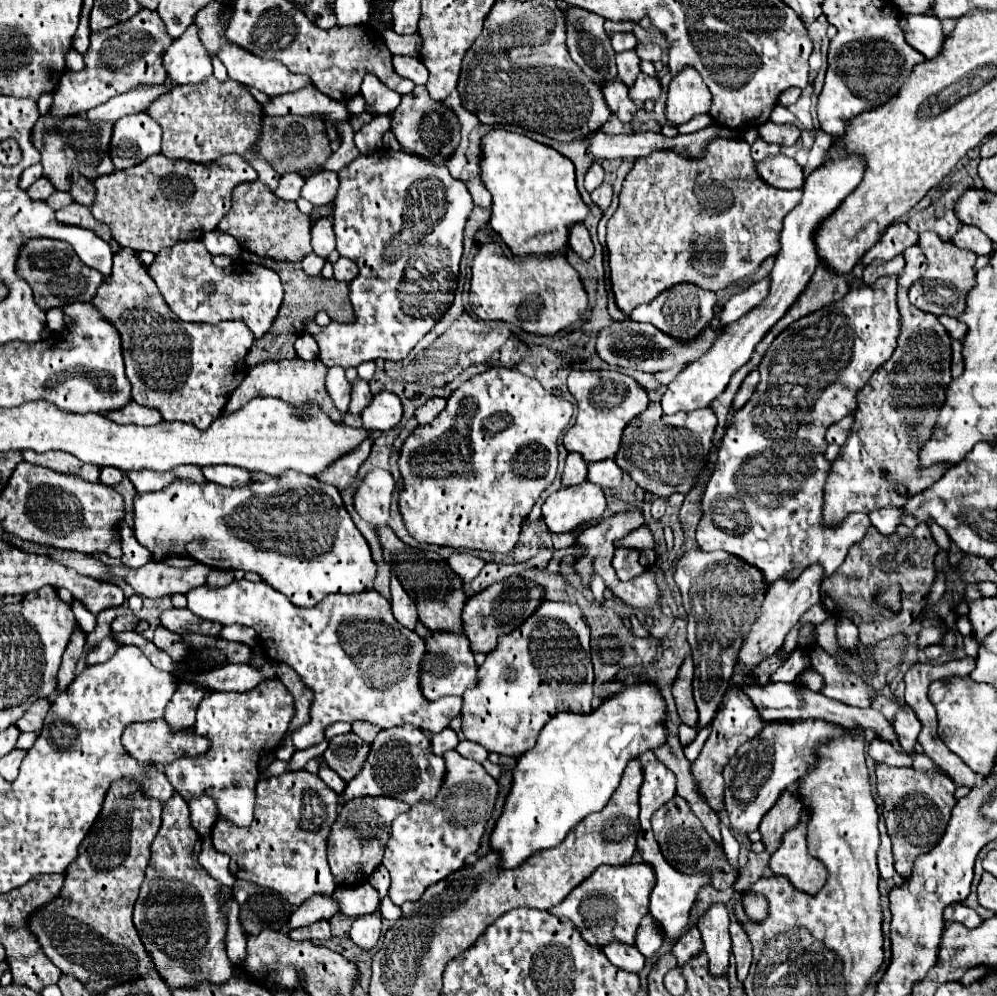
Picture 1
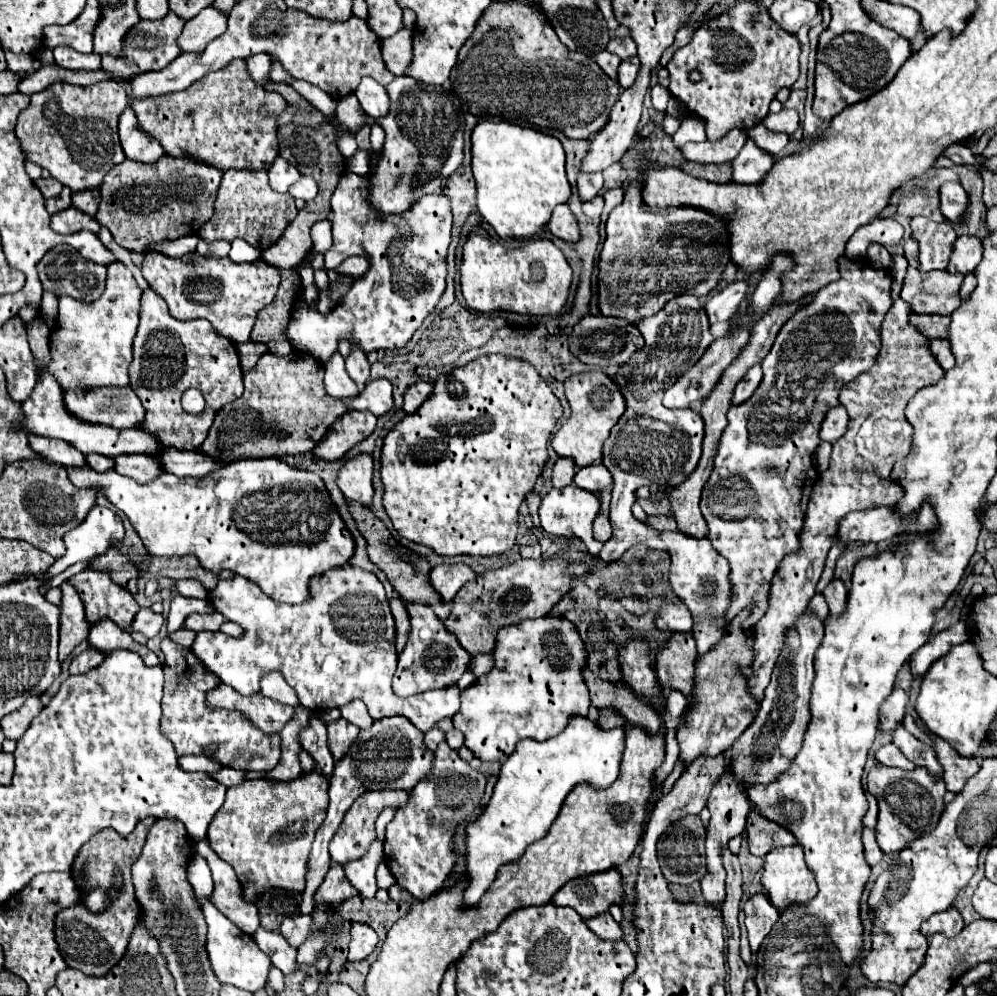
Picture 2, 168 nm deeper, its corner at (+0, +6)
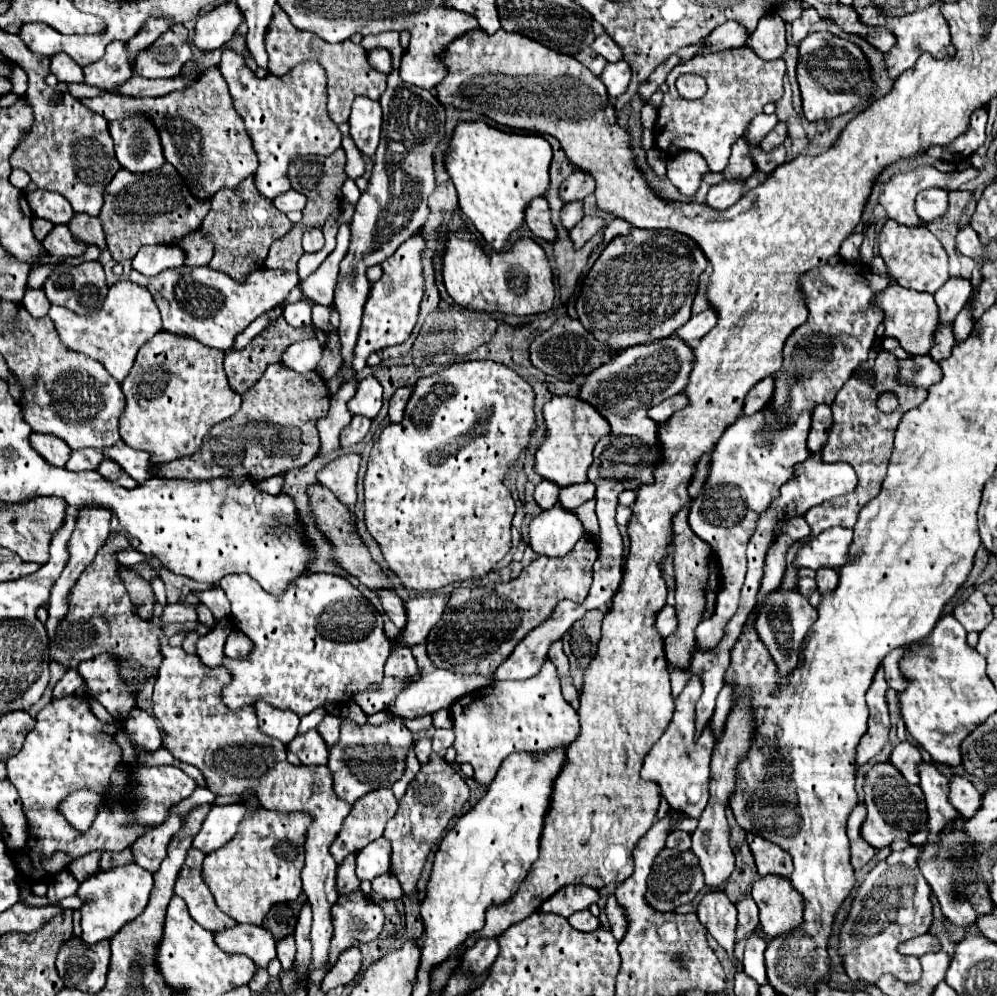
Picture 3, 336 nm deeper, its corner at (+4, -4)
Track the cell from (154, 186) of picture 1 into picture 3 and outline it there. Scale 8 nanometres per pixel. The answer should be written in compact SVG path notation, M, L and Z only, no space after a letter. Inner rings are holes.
M166 163L152 173L130 173L120 169L104 191L100 221L104 227L108 251L116 263L132 259L144 245L174 245L194 233L206 213L210 199L196 199L178 171Z

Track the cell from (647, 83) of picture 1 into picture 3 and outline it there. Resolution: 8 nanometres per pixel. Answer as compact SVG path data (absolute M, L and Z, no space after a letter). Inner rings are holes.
M618 61L618 63L608 63L606 69L602 71L600 79L608 89L608 95L612 99L616 99L626 91L626 87L630 83L630 77L632 77L630 65L626 61Z

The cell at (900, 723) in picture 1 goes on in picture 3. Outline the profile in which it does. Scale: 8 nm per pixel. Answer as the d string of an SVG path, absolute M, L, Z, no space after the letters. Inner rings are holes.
M880 667L870 691L866 693L866 703L870 707L870 721L868 721L866 735L862 737L862 743L858 745L858 765L864 765L866 761L870 761L888 743L890 713L888 713L886 691L888 691L888 683L886 683L884 671Z

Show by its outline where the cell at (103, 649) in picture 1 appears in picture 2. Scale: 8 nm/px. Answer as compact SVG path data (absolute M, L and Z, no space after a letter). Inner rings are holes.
M86 649L80 655L76 655L70 663L70 675L80 675L80 673L88 673L90 669L98 667L104 661L104 655L98 653L96 649Z

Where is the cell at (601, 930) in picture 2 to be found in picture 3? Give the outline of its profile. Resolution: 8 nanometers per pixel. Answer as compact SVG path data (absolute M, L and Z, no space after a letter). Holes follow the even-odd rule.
M590 911L574 913L574 915L570 917L570 925L572 925L574 929L578 929L578 931L584 931L584 933L588 933L588 931L596 931L596 929L602 927L600 921L598 921L598 917L594 917Z

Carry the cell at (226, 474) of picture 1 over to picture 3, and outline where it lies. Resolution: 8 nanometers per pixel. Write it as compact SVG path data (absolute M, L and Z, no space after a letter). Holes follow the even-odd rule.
M122 443L122 445L114 445L114 447L106 447L104 455L110 457L112 461L120 463L120 467L130 477L134 477L138 483L146 483L146 481L158 477L156 465L150 461L150 453L146 453L146 451L138 451L138 449L132 449Z

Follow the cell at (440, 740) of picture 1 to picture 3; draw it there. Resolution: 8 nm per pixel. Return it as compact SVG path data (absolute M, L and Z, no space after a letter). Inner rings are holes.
M428 737L420 739L420 741L416 743L416 759L418 759L420 763L426 763L428 757L430 757L430 753L432 753L432 741L430 741Z

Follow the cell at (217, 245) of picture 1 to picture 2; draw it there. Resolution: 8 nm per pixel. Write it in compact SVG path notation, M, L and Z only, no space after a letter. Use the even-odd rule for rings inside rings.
M236 239L236 241L232 243L232 249L230 249L230 255L228 255L228 257L230 257L232 261L238 261L238 263L242 263L242 261L254 261L254 259L260 257L260 251L254 249L252 245L248 245L246 241Z

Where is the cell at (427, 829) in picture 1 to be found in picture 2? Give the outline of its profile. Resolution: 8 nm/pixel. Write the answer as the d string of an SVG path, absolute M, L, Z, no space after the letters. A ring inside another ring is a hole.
M442 741L434 751L434 765L428 777L418 781L410 791L408 803L398 809L396 817L386 825L386 865L396 877L396 883L406 887L412 897L422 899L432 895L448 877L456 861L456 855L452 853L454 829L460 821L478 811L484 787L486 777L462 761L458 753Z

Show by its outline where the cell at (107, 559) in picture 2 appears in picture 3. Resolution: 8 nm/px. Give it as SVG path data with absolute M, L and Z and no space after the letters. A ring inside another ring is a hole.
M120 567L118 569L118 577L122 579L134 607L136 607L136 613L142 617L142 619L150 619L152 617L152 605L154 605L154 593L152 593L152 587L138 575L134 573L132 569L128 567Z

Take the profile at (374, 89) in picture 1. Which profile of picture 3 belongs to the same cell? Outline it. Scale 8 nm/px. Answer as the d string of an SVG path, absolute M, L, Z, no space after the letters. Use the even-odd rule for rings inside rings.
M358 95L352 103L352 113L350 113L350 137L354 139L356 147L368 157L376 153L380 127L382 127L380 103L364 95Z

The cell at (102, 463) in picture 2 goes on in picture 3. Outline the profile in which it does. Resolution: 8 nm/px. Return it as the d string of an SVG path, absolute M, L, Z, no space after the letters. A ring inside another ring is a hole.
M82 449L82 451L72 451L70 461L66 465L68 471L80 473L80 471L96 471L98 465L102 463L104 453L98 449Z

